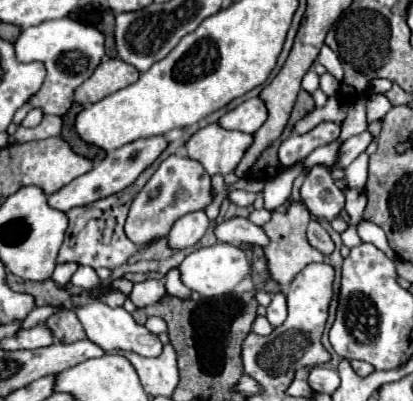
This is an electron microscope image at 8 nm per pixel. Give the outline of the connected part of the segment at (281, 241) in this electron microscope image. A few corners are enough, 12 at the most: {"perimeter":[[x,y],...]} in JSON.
{"perimeter":[[303,202],[273,212],[265,232],[269,272],[283,288],[325,262],[305,236]]}

